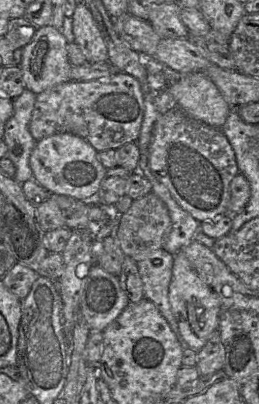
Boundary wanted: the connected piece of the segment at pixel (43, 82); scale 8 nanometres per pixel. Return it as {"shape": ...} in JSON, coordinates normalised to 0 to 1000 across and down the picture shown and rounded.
{"shape":[[[197,62],[151,67],[124,99],[85,119],[85,173],[97,220],[139,235],[270,198],[274,156],[263,104]]]}

